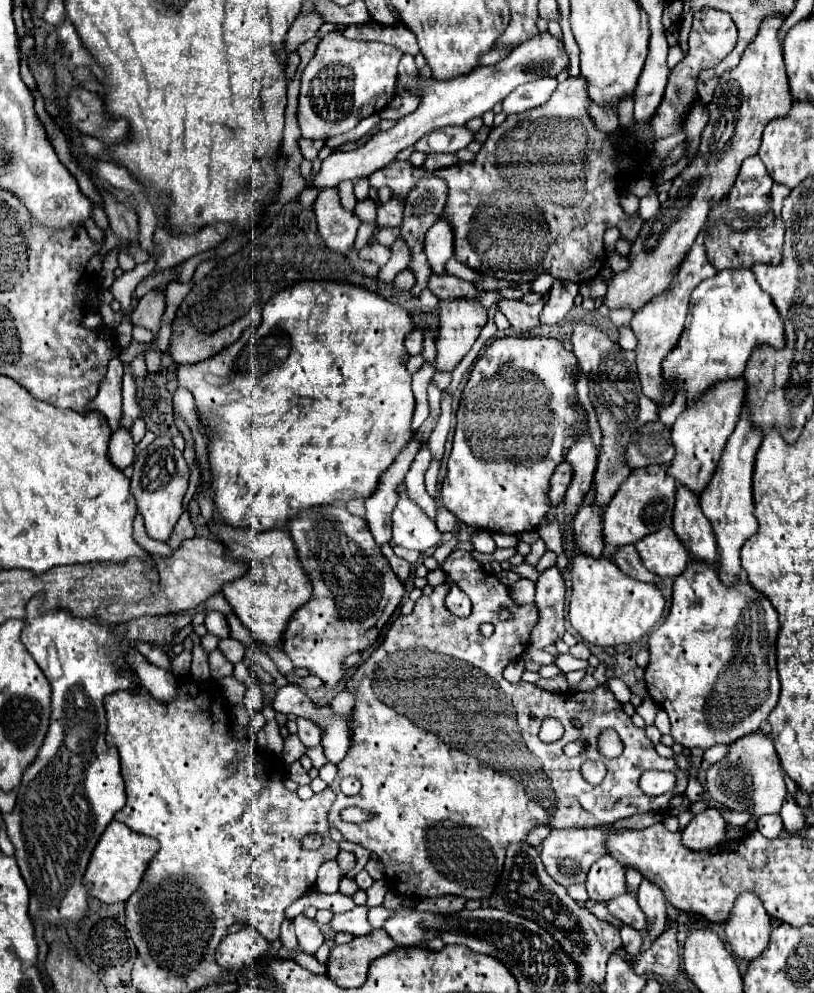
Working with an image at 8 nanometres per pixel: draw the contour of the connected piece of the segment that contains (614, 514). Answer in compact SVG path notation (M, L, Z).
M667 464L635 468L633 474L621 484L613 502L605 508L605 514L603 514L605 542L615 546L627 546L627 544L639 542L651 532L671 526L675 492L677 492L677 482L667 474Z

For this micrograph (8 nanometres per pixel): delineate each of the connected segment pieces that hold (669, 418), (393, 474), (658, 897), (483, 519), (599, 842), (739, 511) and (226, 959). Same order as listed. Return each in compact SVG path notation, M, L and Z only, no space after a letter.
M678 392L675 396L675 400L670 406L660 409L660 422L671 428L679 414L685 410L685 402L686 400L684 392Z
M413 440L413 446L409 446L409 450L405 450L405 454L401 454L401 458L393 462L393 466L389 466L385 476L381 476L381 486L377 488L377 494L365 500L365 508L367 508L365 520L369 532L373 534L379 546L391 542L391 512L393 512L393 504L397 504L395 488L397 482L403 482L417 450L419 450L419 442Z
M643 878L637 890L637 902L645 912L645 916L649 918L649 938L655 940L665 932L665 918L667 918L665 894L661 894L657 884Z
M499 338L479 354L461 396L453 450L439 492L443 506L461 522L503 534L535 530L541 524L551 506L549 480L573 442L569 438L569 422L573 422L569 398L575 398L575 380L571 378L575 364L575 354L553 338Z
M589 828L589 830L551 830L547 840L541 846L541 860L549 876L569 888L571 884L583 884L587 880L587 872L595 860L607 854L607 830Z
M743 406L741 418L737 422L735 432L729 436L729 442L725 444L723 456L719 460L717 472L713 480L709 482L707 490L701 494L701 510L709 518L715 538L717 538L717 552L719 552L719 580L723 586L731 588L741 582L741 564L739 564L739 552L745 546L745 542L757 532L757 520L753 518L753 498L751 498L751 474L755 464L755 454L759 450L763 436L761 432L753 430L747 420L747 408Z
M251 924L241 926L243 928L239 928L239 932L225 936L217 946L215 960L221 968L233 968L233 966L247 968L253 962L257 962L259 956L263 956L271 946L269 940L257 934L257 928L253 928Z

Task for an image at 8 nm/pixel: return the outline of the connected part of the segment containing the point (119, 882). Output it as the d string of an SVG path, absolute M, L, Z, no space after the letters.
M113 820L105 834L101 836L101 840L97 842L91 862L87 866L85 872L85 882L91 882L91 896L95 896L97 900L105 902L105 904L117 904L117 902L125 902L129 900L129 896L137 890L143 872L147 870L153 854L157 852L157 842L149 836L137 834L131 828L127 828L125 824Z

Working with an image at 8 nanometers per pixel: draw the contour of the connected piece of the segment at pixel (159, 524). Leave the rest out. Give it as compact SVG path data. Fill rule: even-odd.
M155 438L133 462L133 478L131 478L131 494L135 496L137 510L145 520L145 530L153 540L167 542L181 512L183 512L183 496L187 492L189 470L183 458L183 452L177 450L171 438Z

